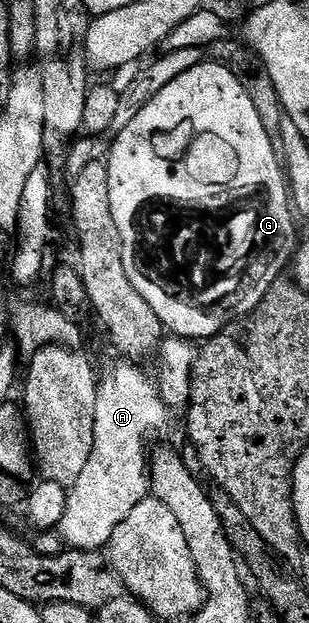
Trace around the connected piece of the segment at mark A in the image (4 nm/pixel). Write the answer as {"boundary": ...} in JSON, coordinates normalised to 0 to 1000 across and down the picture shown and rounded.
{"boundary":[[[570,543],[531,544],[515,555],[515,616],[482,599],[437,581],[385,581],[375,591],[330,599],[317,612],[314,658],[301,677],[301,729],[288,729],[288,742],[275,742],[275,754],[262,754],[262,767],[227,778],[217,791],[210,825],[188,844],[188,856],[220,881],[262,886],[317,886],[343,881],[366,864],[366,851],[417,831],[430,812],[443,812],[482,796],[482,717],[476,705],[498,693],[515,693],[540,681],[553,661],[540,655],[602,657],[618,642],[618,597],[631,592],[638,559],[621,547]]]}

